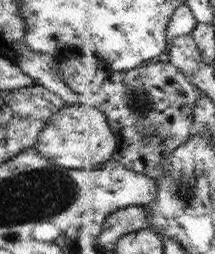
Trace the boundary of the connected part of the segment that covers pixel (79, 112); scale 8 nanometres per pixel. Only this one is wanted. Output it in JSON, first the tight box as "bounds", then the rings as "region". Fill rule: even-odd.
{"bounds":[34,104,121,170],"region":[[[95,104],[65,105],[47,121],[34,148],[54,164],[69,169],[98,170],[115,159],[121,143],[109,116]]]}

